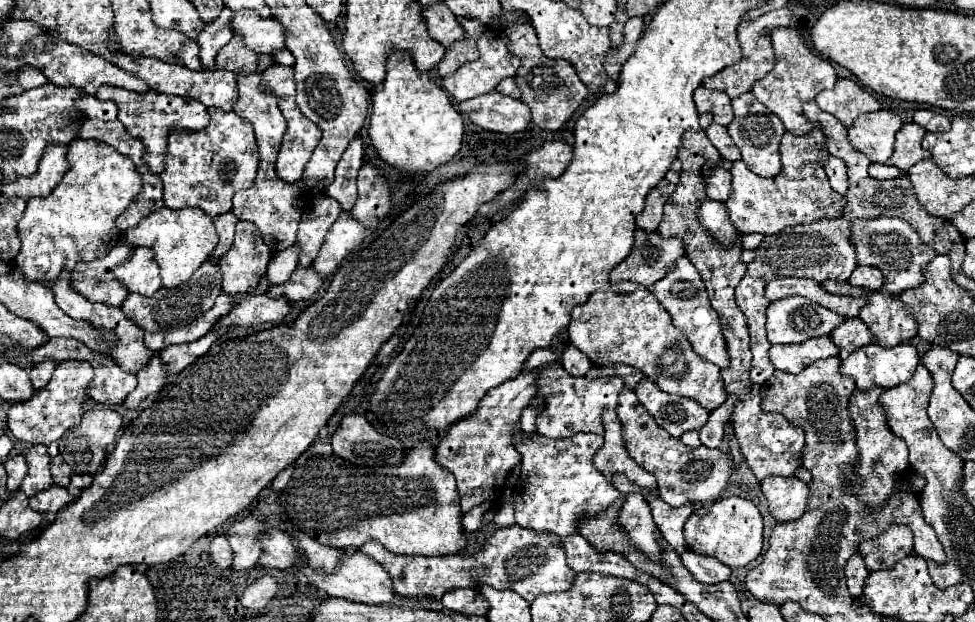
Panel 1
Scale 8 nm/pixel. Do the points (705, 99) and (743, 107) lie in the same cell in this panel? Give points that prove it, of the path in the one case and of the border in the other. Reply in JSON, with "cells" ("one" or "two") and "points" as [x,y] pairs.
{"cells":"two","points":[[727,127],[732,123],[732,120],[734,119],[731,99]]}

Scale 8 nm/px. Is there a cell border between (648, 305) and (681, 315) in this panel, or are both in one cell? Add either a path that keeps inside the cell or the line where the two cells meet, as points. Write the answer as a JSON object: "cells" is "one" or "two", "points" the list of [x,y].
{"cells":"two","points":[[648,288],[658,299],[658,302],[668,311],[672,324],[686,336],[694,352],[697,352],[704,360],[716,364],[721,369]]}

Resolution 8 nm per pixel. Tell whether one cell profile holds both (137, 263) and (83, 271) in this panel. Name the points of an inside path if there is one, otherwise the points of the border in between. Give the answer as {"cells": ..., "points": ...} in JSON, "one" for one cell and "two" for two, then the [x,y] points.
{"cells":"two","points":[[129,293],[124,283],[114,276],[114,270],[128,261],[135,247]]}

